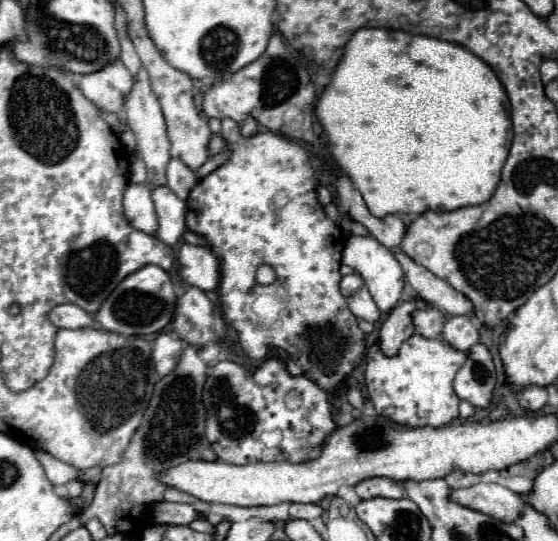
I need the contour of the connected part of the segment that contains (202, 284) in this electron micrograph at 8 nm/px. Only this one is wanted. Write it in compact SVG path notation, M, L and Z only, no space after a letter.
M184 242L178 252L182 278L200 290L214 290L220 282L220 262L206 246Z

